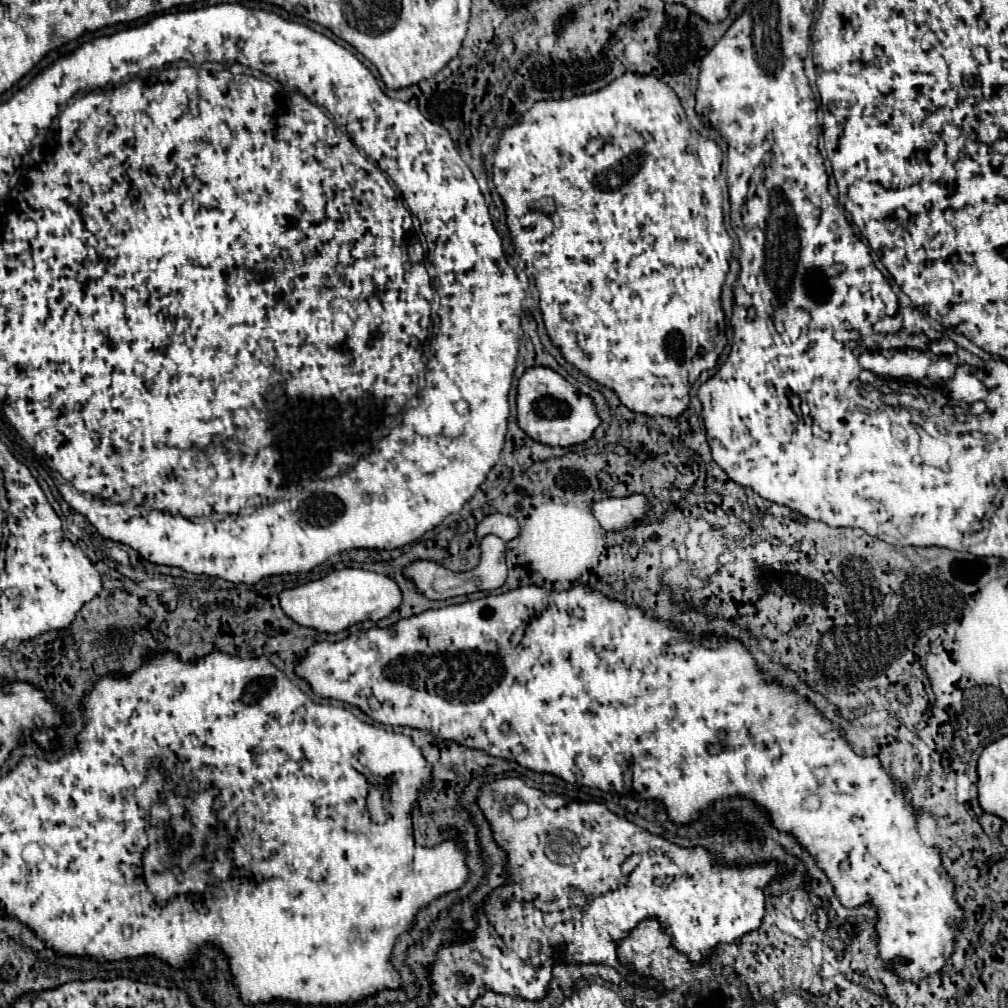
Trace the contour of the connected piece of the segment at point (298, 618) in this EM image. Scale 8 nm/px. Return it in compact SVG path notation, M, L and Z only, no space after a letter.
M341 569L325 575L323 579L309 581L295 589L283 589L279 593L281 609L287 617L303 627L311 627L325 633L339 633L361 621L379 621L387 617L401 603L401 591L395 581L385 575L365 569Z

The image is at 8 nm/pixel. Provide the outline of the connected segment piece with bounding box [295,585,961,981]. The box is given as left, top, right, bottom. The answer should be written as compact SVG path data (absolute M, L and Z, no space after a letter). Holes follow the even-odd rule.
M577 585L569 591L555 593L545 591L541 587L519 587L507 593L489 595L483 599L467 601L455 607L443 609L429 609L421 615L413 615L407 619L399 619L391 629L367 629L355 635L349 635L343 641L321 641L307 649L303 657L295 661L295 675L305 679L313 693L325 699L337 699L349 705L359 707L365 715L381 725L395 725L395 727L413 727L425 733L431 733L443 741L455 741L459 745L481 749L493 757L501 757L507 761L515 761L531 771L561 775L561 779L569 783L579 783L585 787L597 787L603 791L635 791L643 799L661 801L669 813L669 819L675 823L689 823L699 817L699 811L705 809L709 803L717 799L731 797L735 793L753 799L761 807L765 807L771 815L773 825L779 831L793 833L799 843L815 855L819 867L827 873L831 885L835 887L835 895L843 903L843 907L855 908L867 901L871 901L879 913L877 933L879 933L879 953L891 967L897 969L899 977L917 981L927 973L941 971L943 963L947 961L945 945L955 939L955 933L960 929L961 909L953 899L953 883L949 875L941 873L941 855L935 847L927 847L917 831L915 831L915 809L907 807L901 795L895 793L895 785L887 771L881 767L877 757L857 757L853 749L845 743L839 731L823 719L815 707L807 701L801 701L793 691L783 689L775 683L767 683L765 677L757 671L751 655L741 647L737 641L723 641L723 639L693 639L667 623L649 619L637 607L625 607L619 601L607 599L597 591L587 589L585 585ZM811 795L819 795L819 809L807 811L803 807L805 799ZM895 957L905 957L909 963L893 963Z

